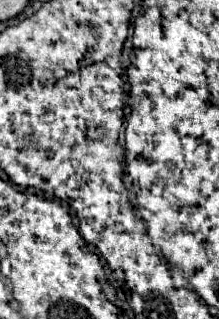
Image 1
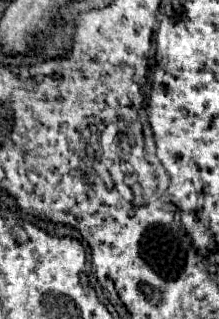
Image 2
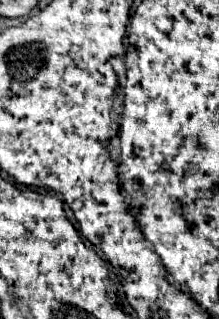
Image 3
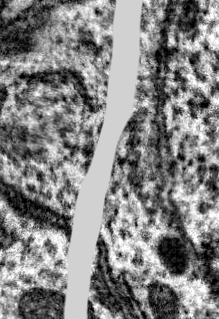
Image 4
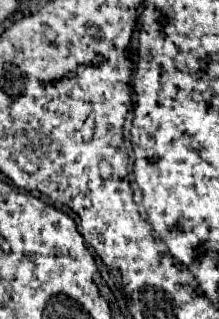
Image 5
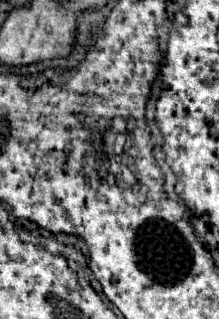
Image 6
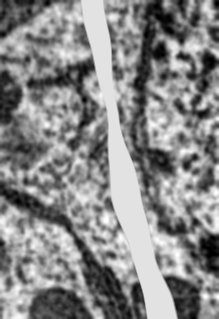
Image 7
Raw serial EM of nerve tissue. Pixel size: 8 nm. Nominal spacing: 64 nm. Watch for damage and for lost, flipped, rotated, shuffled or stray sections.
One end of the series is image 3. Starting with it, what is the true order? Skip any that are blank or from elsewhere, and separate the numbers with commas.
3, 1, 5, 7, 4, 2, 6

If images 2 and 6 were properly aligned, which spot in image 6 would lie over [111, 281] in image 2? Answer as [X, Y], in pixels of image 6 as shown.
[114, 279]

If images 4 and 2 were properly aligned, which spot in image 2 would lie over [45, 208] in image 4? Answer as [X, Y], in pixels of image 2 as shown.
[52, 208]

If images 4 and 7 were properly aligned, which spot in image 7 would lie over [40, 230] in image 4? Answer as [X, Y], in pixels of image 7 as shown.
[37, 232]

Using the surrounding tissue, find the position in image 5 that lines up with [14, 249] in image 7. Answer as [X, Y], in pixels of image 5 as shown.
[25, 246]

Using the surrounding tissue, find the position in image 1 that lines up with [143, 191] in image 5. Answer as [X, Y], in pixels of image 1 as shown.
[143, 191]

